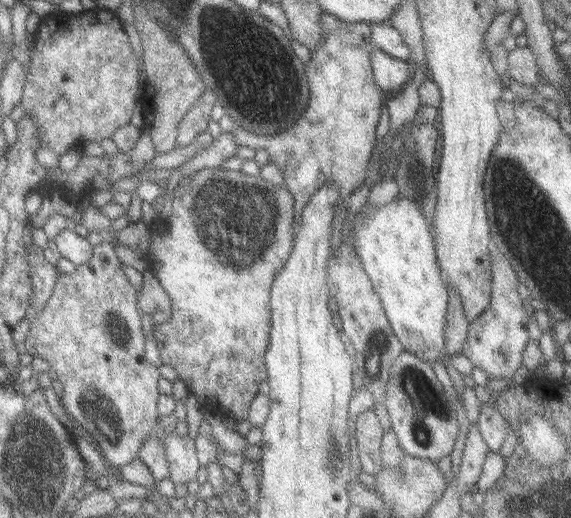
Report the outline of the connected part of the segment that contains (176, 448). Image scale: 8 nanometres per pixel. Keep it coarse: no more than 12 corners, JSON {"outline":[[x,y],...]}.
{"outline":[[187,435],[163,437],[168,479],[187,485],[199,469]]}

